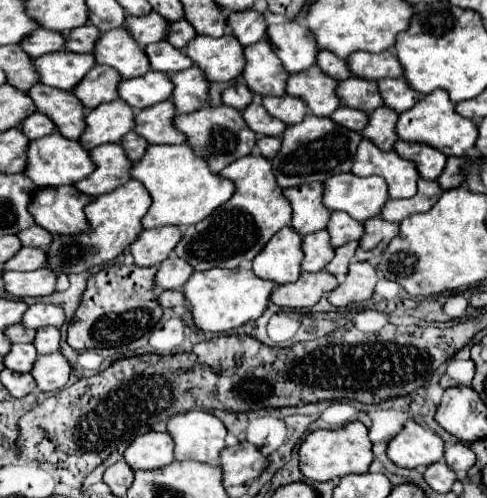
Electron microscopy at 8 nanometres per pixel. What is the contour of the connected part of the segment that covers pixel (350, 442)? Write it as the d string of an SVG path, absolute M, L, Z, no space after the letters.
M350 422L338 430L314 430L306 436L306 440L298 448L300 472L304 474L304 478L314 482L326 482L352 472L356 474L368 472L368 466L374 458L370 448L372 448L372 442L368 440L368 430L360 422Z

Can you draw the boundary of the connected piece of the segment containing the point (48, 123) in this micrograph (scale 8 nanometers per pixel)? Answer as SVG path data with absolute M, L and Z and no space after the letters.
M42 112L32 114L32 118L24 120L20 124L20 128L28 136L28 140L38 140L38 138L44 138L44 134L48 136L48 134L54 134L58 130L58 126L52 122L52 118L48 118Z

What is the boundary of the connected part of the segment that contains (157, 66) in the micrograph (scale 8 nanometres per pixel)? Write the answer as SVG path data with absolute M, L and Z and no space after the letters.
M156 42L152 46L146 46L146 54L150 58L150 68L166 74L176 74L178 70L162 70L162 66L192 66L192 60L178 48L168 46L168 42Z

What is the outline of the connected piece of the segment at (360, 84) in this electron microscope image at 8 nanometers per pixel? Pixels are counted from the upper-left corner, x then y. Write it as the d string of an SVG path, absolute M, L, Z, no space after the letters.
M352 76L344 82L338 82L338 98L356 110L364 110L364 112L372 112L380 106L384 106L384 100L380 96L378 90L378 82L376 80L366 80L366 78L358 78Z

